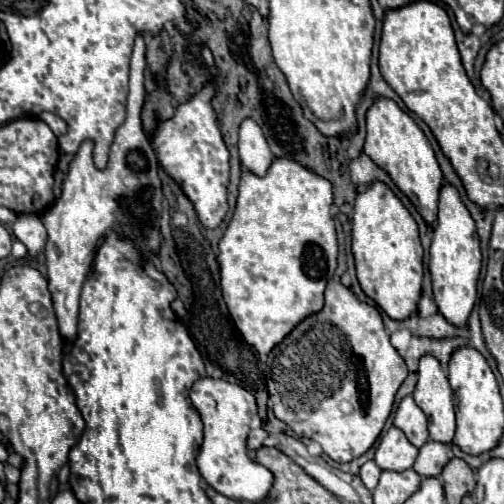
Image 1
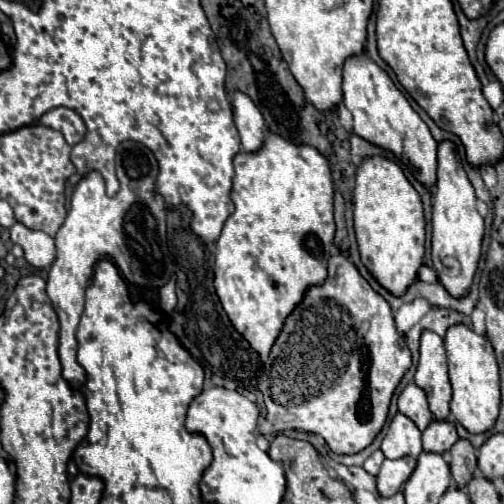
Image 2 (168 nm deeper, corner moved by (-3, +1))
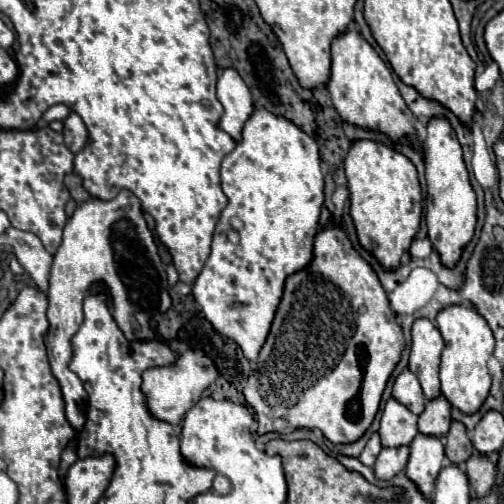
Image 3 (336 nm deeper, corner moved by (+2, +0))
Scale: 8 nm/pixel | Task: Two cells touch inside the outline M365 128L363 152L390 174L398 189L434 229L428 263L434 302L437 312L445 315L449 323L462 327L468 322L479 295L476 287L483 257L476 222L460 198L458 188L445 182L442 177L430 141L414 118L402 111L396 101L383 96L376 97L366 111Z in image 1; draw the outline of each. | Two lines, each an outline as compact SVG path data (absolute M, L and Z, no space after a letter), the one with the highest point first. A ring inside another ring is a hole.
M376 97L365 114L366 137L363 152L390 174L398 189L410 199L428 223L435 223L439 191L445 183L434 149L410 114L402 111L393 99Z
M447 182L440 188L438 212L435 223L432 224L434 235L429 248L428 267L432 275L431 285L437 312L445 315L449 323L462 327L468 322L468 317L478 302L479 292L476 287L483 257L476 222L458 193L458 188Z

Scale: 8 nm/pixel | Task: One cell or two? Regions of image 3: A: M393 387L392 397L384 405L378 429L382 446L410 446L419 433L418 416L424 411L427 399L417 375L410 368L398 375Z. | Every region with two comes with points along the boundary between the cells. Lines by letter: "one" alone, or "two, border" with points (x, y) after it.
A: two, border (392, 396), (405, 406), (418, 415)

